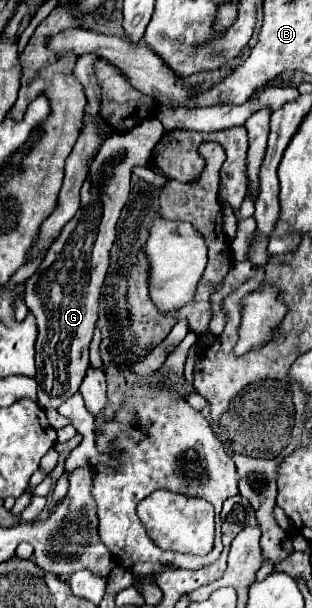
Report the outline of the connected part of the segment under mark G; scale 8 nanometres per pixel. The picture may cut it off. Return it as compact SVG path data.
M147 118L135 130L111 134L101 144L89 176L81 188L81 208L63 226L47 250L35 274L25 282L25 304L37 320L37 404L45 410L59 408L71 398L89 370L89 344L97 322L97 300L109 266L109 250L115 240L115 226L129 196L133 166L149 166L151 148L165 134L157 118Z

